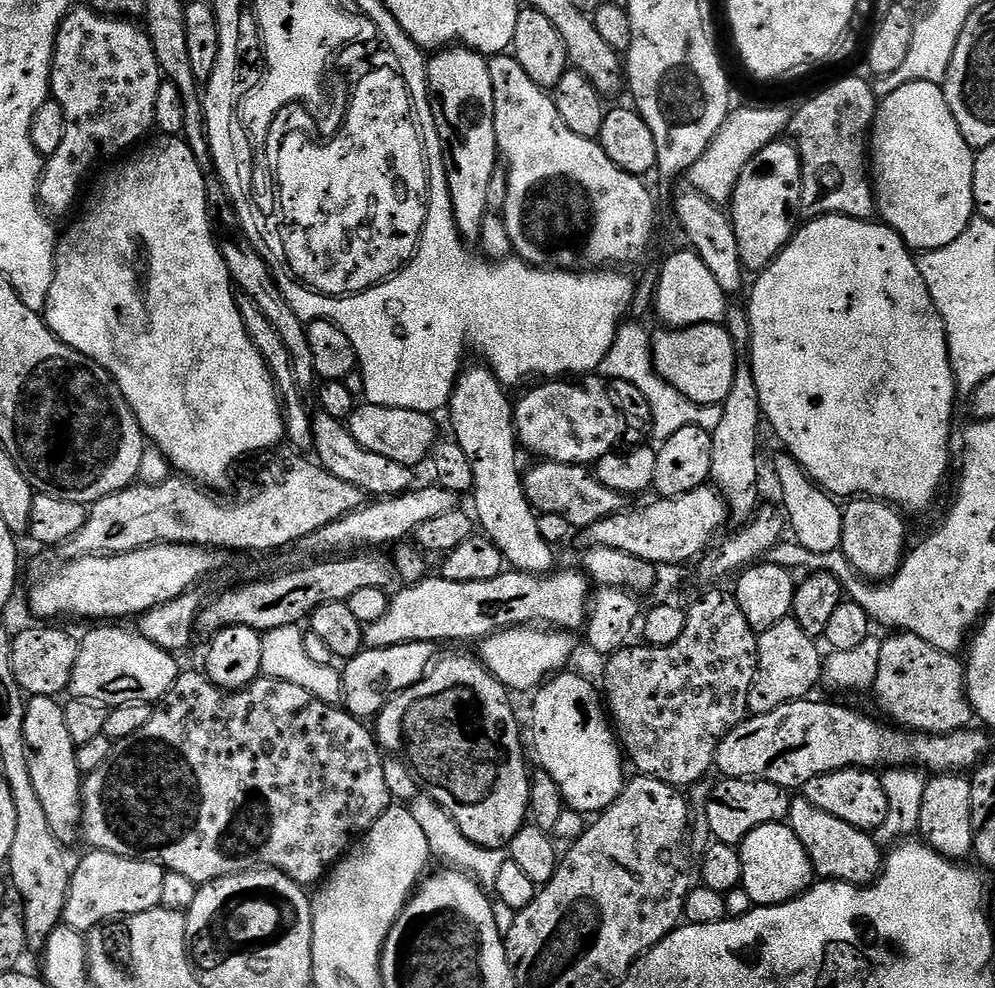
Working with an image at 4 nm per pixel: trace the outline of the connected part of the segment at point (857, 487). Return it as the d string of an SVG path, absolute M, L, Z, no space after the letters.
M818 216L801 223L791 242L774 258L772 265L755 277L752 301L746 304L752 327L752 373L758 386L762 416L767 423L768 420L772 423L777 438L788 447L787 455L833 498L844 496L884 500L905 513L926 511L935 502L948 476L948 463L952 460L952 415L956 412L958 401L942 314L938 314L934 298L930 298L930 290L916 262L917 257L904 239L883 222L869 222L849 216Z

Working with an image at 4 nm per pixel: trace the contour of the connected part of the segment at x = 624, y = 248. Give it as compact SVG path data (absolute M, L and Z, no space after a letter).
M497 54L488 60L488 69L494 85L496 147L508 172L509 194L502 215L506 230L510 230L513 253L533 268L565 272L628 266L624 264L642 259L656 232L656 200L644 185L645 181L614 166L599 140L574 134L574 130L562 122L555 99L518 66L515 56Z

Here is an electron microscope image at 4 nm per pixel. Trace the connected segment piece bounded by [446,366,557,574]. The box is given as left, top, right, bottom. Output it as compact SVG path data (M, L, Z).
M487 366L480 368L465 367L456 380L452 396L448 399L446 415L452 419L451 435L462 446L466 458L470 458L470 467L474 469L474 486L470 493L471 499L476 499L474 516L478 521L478 528L483 535L487 536L498 550L502 550L505 561L517 572L535 572L537 574L548 574L557 567L556 556L553 545L542 538L538 531L540 516L532 507L528 496L524 493L524 478L520 460L516 457L518 453L518 441L516 439L516 410L513 401L508 401L505 385L492 373Z

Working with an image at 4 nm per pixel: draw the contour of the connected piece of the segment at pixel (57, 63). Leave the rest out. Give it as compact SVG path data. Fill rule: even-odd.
M87 6L73 8L60 23L56 35L56 53L52 55L50 96L58 102L58 106L62 106L62 114L66 114L66 135L62 138L62 146L58 146L58 150L47 157L44 174L40 178L40 202L53 217L64 216L75 206L80 187L95 170L96 164L111 156L123 157L141 143L139 140L148 131L153 131L156 122L154 102L158 102L161 79L158 58L154 58L154 46L139 23L128 18L104 16Z

